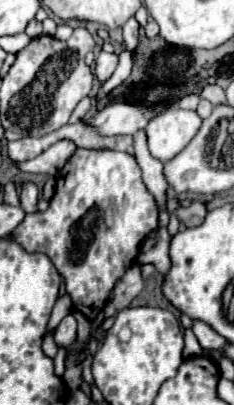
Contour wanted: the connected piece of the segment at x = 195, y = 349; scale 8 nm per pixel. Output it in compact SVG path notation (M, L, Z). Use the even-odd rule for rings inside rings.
M184 328L184 342L186 342L186 348L184 348L184 358L190 358L190 356L200 356L202 354L202 346L198 344L194 332L190 328Z

